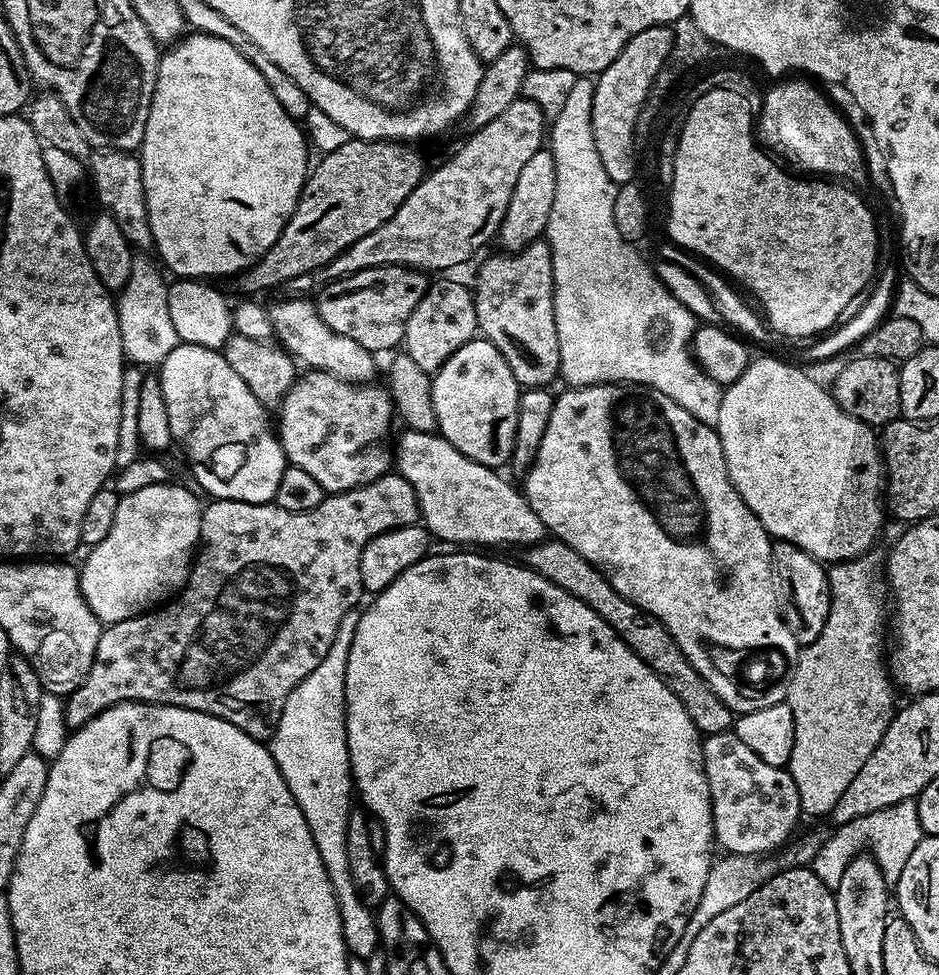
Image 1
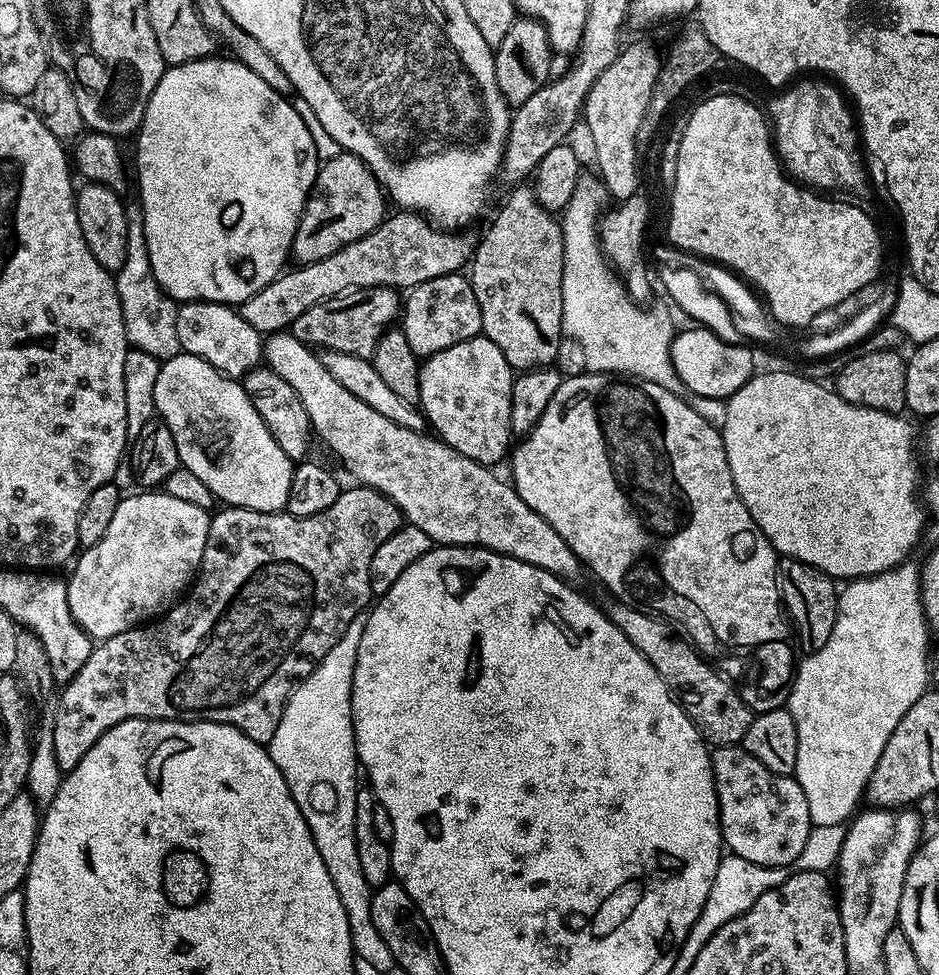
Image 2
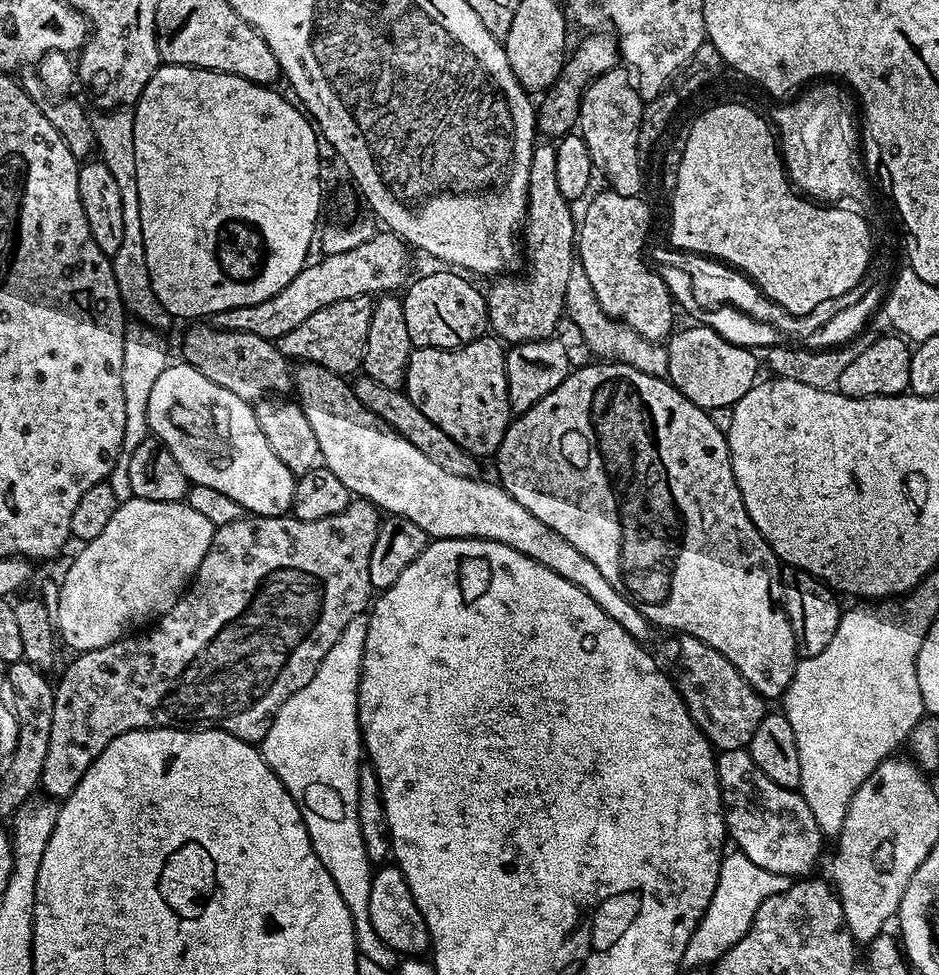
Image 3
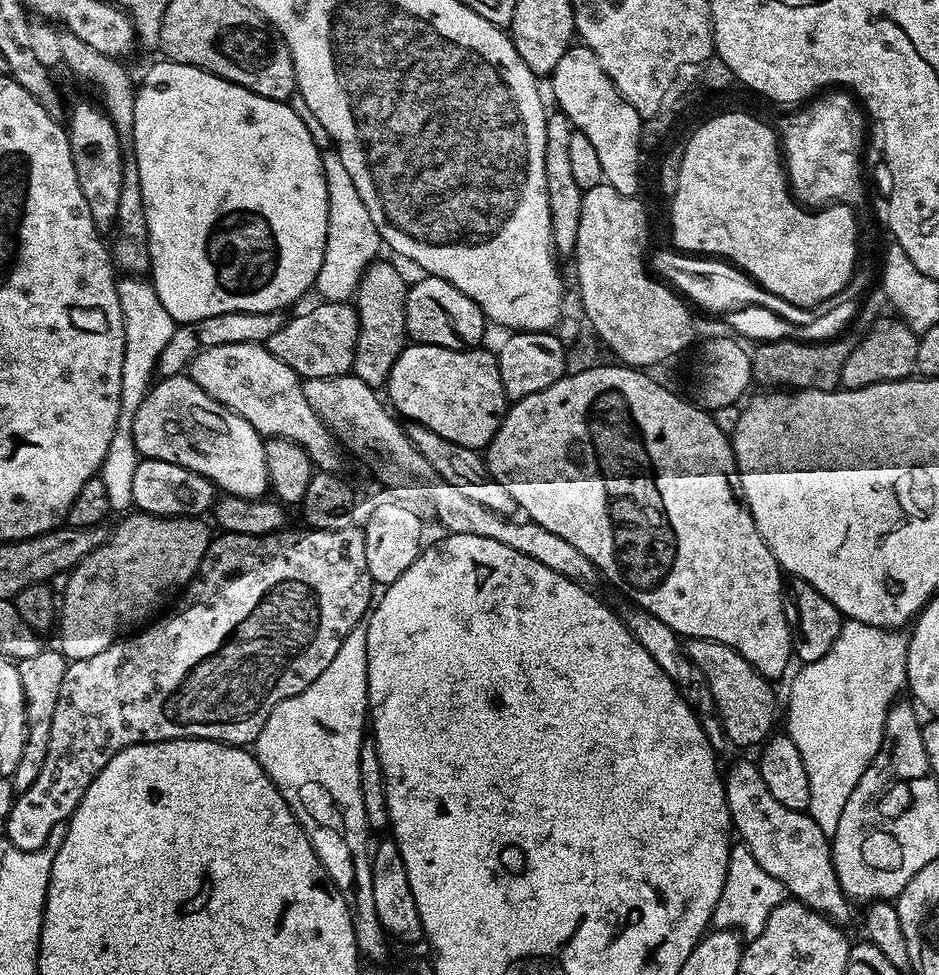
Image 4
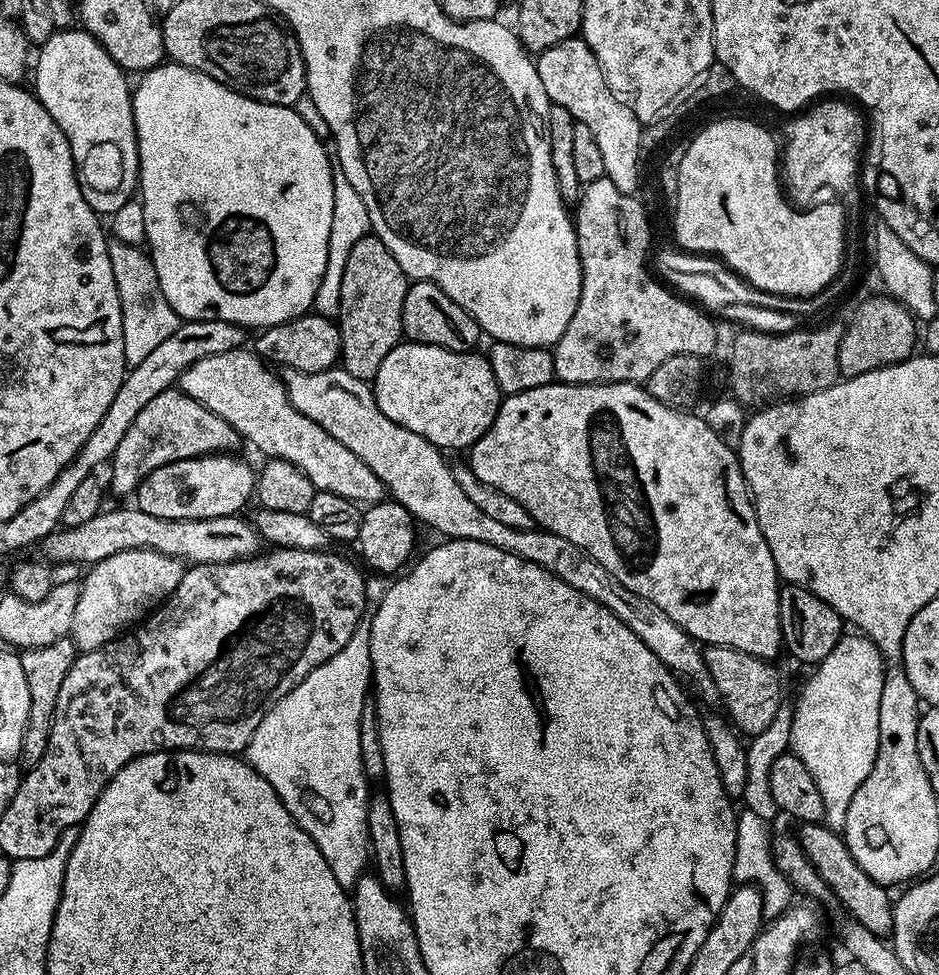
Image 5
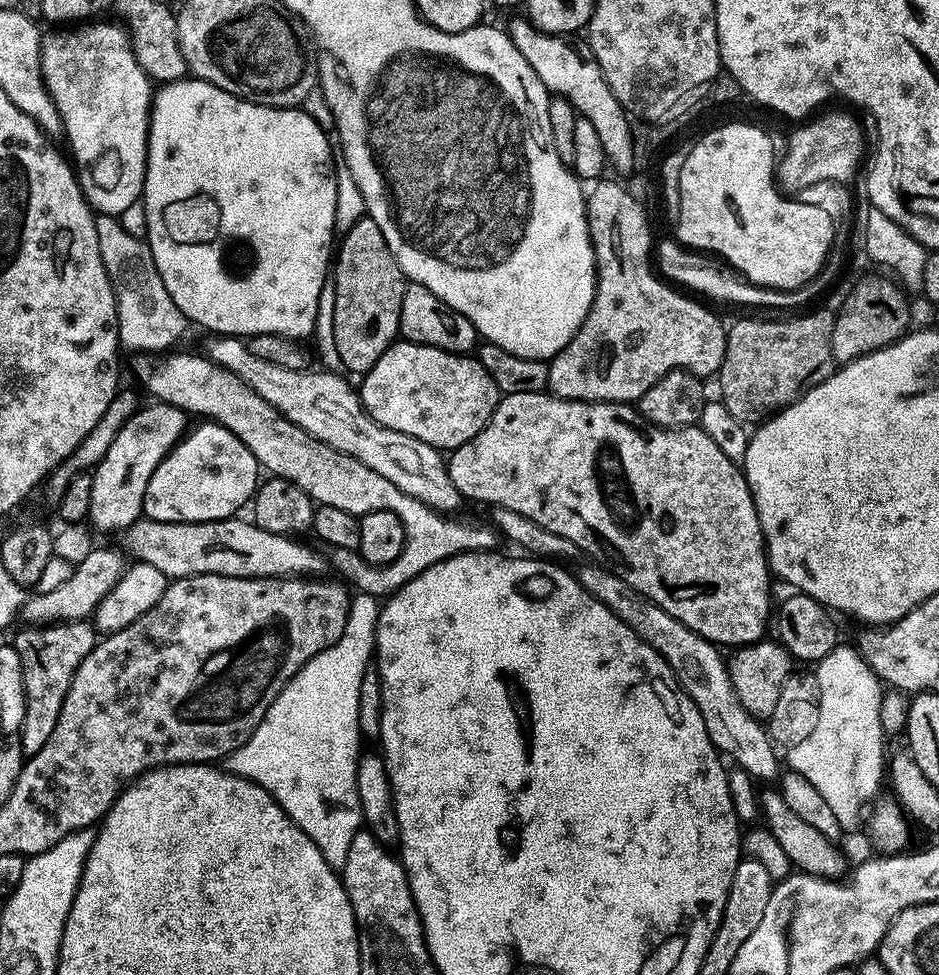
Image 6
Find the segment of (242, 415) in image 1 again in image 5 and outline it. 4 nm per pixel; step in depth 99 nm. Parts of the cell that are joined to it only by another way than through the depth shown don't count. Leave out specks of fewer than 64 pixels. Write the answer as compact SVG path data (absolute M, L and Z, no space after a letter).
M179 387L167 388L158 398L150 398L145 408L134 418L130 430L126 430L118 450L110 461L112 488L120 496L131 497L140 486L140 481L154 470L170 462L188 460L192 456L228 454L242 437L214 410L206 410L202 402L194 402Z

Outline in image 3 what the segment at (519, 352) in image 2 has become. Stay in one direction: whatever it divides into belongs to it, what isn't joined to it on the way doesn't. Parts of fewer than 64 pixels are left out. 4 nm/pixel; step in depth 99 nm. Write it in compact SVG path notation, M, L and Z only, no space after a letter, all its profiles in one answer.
M537 143L530 158L528 215L522 225L522 244L528 247L528 273L524 280L493 279L492 289L486 292L491 331L509 345L546 340L557 335L560 316L562 320L566 312L566 282L570 279L570 270L578 262L578 220L575 215L572 217L572 208L562 190L558 190L556 144Z

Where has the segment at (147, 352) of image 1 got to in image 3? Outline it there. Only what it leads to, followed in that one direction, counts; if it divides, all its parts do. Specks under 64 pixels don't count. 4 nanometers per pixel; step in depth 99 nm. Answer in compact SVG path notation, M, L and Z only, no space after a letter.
M103 109L94 110L89 113L91 127L97 143L97 151L110 174L117 180L118 190L121 191L122 218L125 223L125 233L123 234L121 245L118 246L117 253L112 256L112 269L114 270L115 285L118 286L120 300L125 304L125 309L138 319L141 323L147 324L157 330L166 330L172 323L172 317L157 300L154 294L152 283L150 282L149 268L146 266L145 243L142 239L141 207L138 205L138 182L137 182L137 159L134 158L134 118L131 109Z

